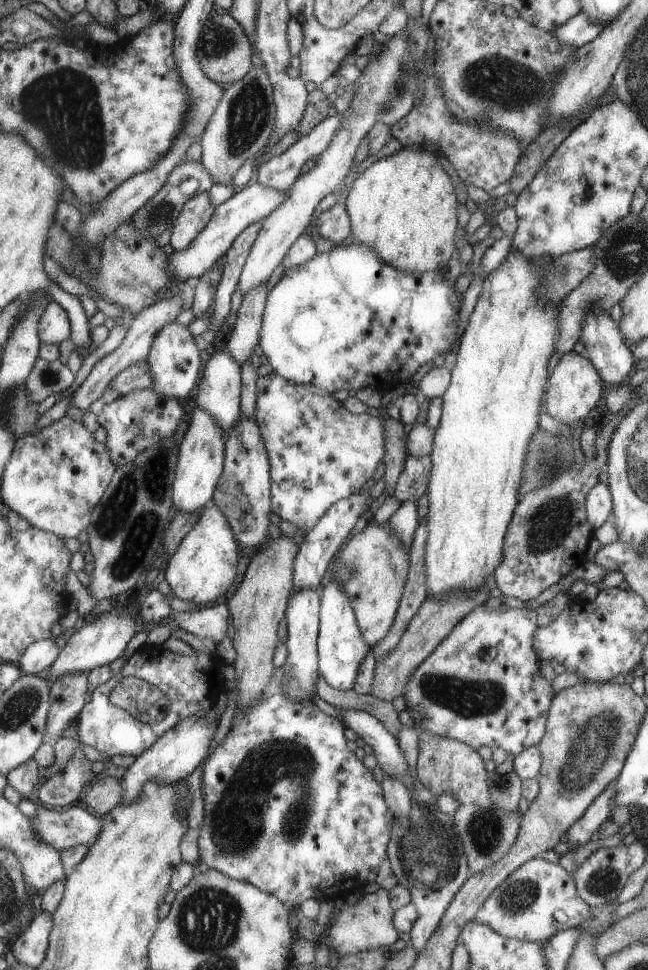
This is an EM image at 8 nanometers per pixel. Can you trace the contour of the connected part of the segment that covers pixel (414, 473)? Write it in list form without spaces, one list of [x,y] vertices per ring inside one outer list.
[[[407,454],[401,472],[394,482],[392,496],[399,502],[415,501],[422,496],[430,473],[430,455],[416,457]]]

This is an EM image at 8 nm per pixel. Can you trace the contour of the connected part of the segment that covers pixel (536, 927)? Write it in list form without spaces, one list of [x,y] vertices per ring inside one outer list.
[[[531,857],[497,885],[482,902],[473,921],[491,927],[503,938],[543,942],[566,928],[577,927],[589,914],[589,906],[578,894],[574,877],[559,863]]]

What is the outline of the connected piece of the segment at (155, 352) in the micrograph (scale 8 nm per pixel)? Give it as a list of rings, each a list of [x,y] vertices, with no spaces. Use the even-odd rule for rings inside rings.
[[[175,321],[164,324],[153,337],[145,362],[152,374],[152,388],[164,397],[185,398],[187,392],[193,388],[201,360],[199,350],[193,344],[193,338],[187,327]]]

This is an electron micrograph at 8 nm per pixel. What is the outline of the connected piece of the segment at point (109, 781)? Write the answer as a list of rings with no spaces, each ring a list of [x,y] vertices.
[[[101,776],[88,789],[82,805],[91,806],[101,818],[109,814],[124,800],[124,788],[121,779]]]

